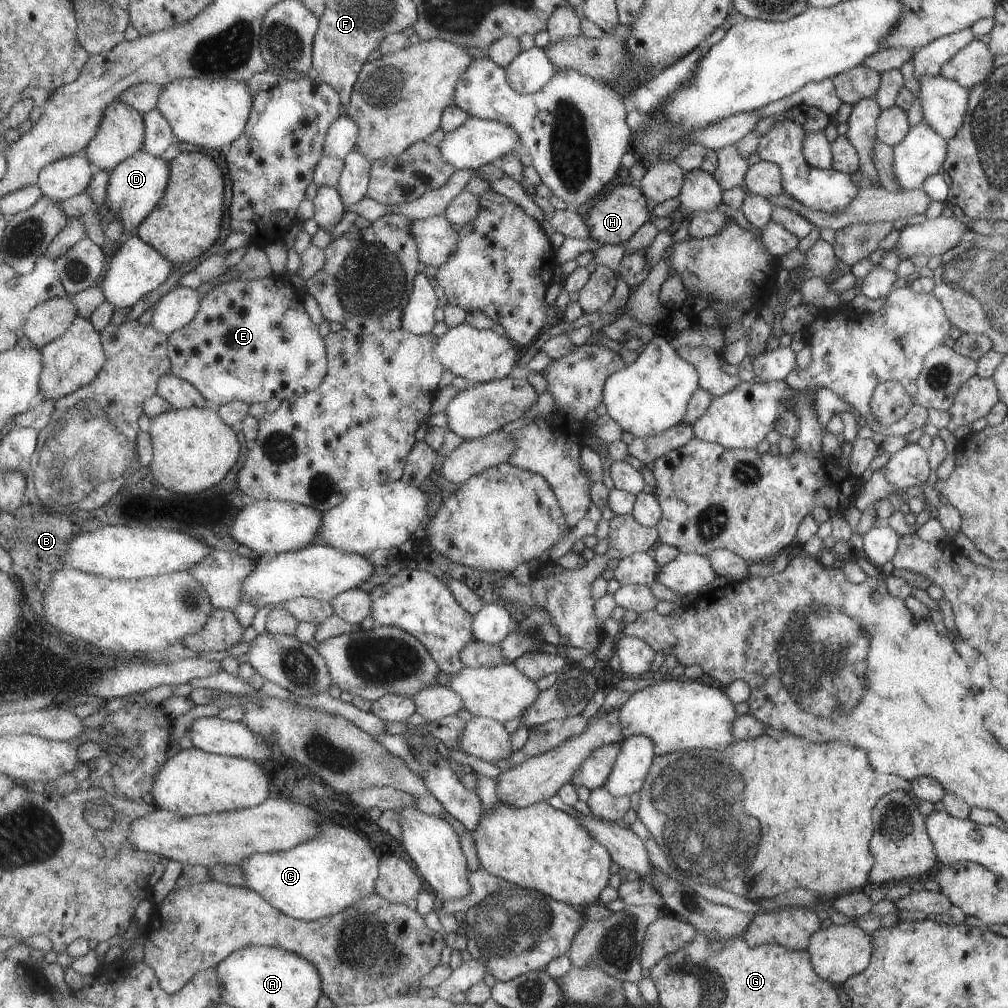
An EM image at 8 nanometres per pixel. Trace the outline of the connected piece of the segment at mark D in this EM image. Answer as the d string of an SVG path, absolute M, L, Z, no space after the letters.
M141 150L132 157L126 158L111 173L112 177L104 202L108 210L116 213L117 219L122 223L125 238L128 231L137 233L138 226L150 216L159 202L163 200L171 176L170 162Z

